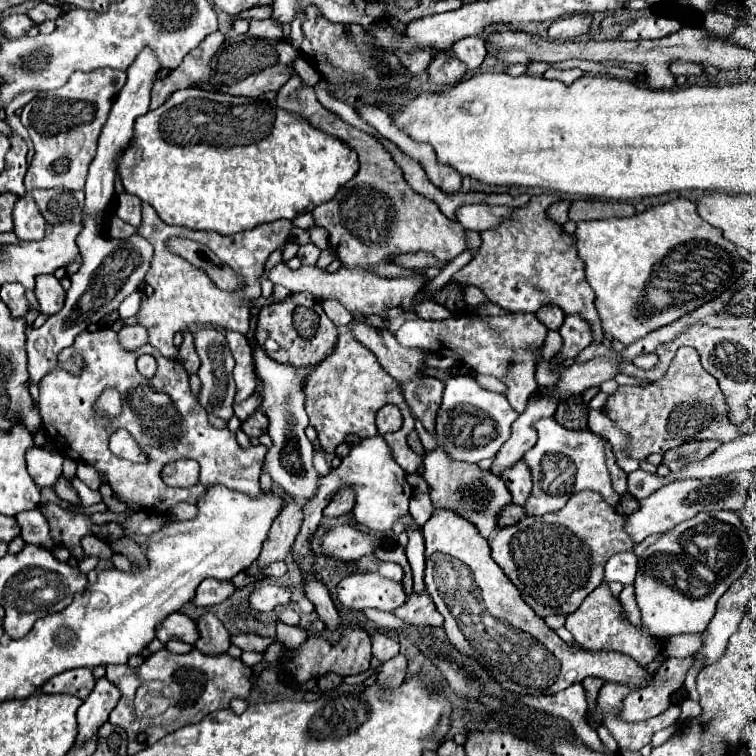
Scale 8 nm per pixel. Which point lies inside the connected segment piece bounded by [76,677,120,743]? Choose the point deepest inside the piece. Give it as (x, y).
(94, 711)

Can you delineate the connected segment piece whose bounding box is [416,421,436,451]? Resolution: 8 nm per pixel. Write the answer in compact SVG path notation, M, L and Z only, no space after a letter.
M416 421L416 431L418 431L418 435L420 435L420 441L422 441L424 449L426 449L426 451L434 451L434 449L436 449L436 439L434 439L432 433L428 433L428 431L422 427L420 421Z

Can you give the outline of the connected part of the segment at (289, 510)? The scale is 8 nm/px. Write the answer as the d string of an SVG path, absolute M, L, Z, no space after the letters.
M288 495L288 499L284 499L284 509L276 517L268 541L264 543L262 553L256 561L258 569L264 569L274 561L284 561L300 531L300 523L302 523L302 503L296 501L292 495Z

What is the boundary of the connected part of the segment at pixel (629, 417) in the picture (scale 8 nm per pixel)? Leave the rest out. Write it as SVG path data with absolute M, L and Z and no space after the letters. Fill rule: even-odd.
M680 347L668 373L648 387L618 387L604 405L606 417L628 435L626 455L642 461L652 453L666 453L688 441L716 439L728 443L740 435L740 427L728 421L728 407L718 381L700 365L692 347ZM670 421L670 431L668 431Z

